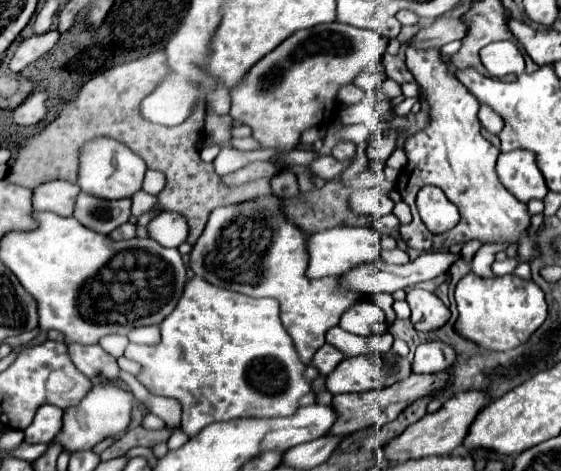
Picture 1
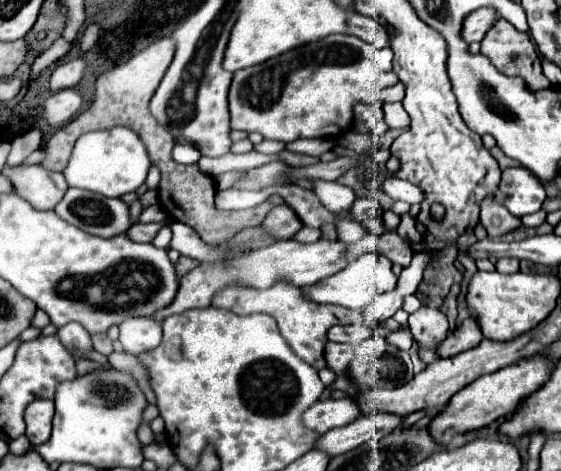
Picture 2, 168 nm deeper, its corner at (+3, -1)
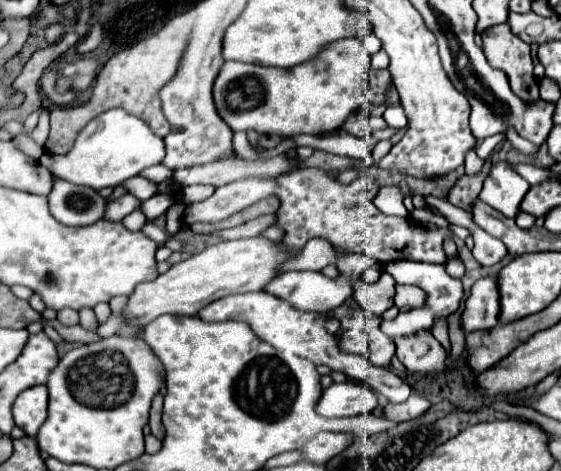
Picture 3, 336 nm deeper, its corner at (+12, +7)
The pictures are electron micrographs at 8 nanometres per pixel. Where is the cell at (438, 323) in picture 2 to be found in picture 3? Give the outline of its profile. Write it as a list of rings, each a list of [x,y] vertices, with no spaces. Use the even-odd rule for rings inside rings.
[[[418,331],[412,337],[398,337],[394,343],[396,357],[408,371],[434,373],[446,369],[446,351],[430,331]]]

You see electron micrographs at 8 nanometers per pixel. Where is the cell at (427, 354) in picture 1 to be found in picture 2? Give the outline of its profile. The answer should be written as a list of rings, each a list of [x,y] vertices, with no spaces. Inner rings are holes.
[[[469,317],[453,333],[447,335],[447,339],[439,347],[439,355],[441,357],[453,357],[457,353],[463,353],[467,349],[477,347],[481,341],[483,341],[481,327],[479,327],[475,317]]]

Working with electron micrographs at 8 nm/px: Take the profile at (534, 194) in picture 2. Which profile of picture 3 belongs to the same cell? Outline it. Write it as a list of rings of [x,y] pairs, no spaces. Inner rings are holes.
[[[498,161],[492,165],[490,175],[484,181],[480,191],[480,201],[488,203],[496,211],[508,217],[516,217],[520,203],[528,193],[528,183],[514,171],[512,163]]]

